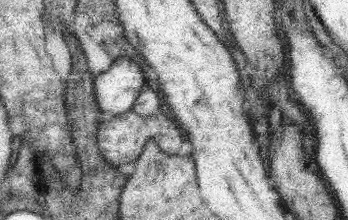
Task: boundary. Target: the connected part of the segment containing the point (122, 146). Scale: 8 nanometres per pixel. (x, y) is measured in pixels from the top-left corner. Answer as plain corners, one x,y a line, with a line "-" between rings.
130,111
111,118
109,122
100,123
96,130
96,147
100,155
105,162
115,167
126,162
133,162
149,139
154,140
159,150
162,150
165,154
175,155
185,137
175,120
169,120
161,112
157,112
157,115
141,117

